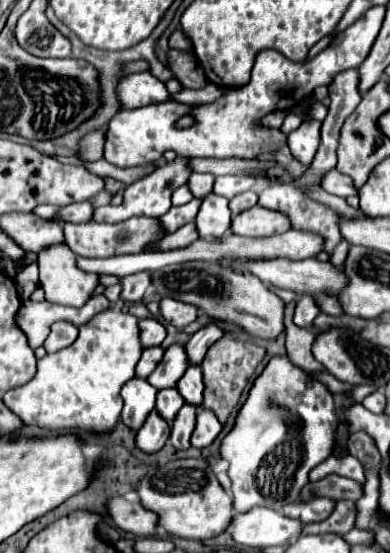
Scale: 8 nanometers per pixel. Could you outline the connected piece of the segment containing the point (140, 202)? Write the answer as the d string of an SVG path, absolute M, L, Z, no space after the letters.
M177 156L173 162L167 162L163 164L161 168L157 168L151 176L131 184L125 188L123 192L123 204L121 206L113 206L113 204L107 204L107 206L101 206L101 208L95 208L95 218L97 222L123 222L127 218L133 218L133 216L163 216L169 208L171 208L171 194L175 188L187 184L191 176L191 166L189 166L189 158L183 158L183 156Z

